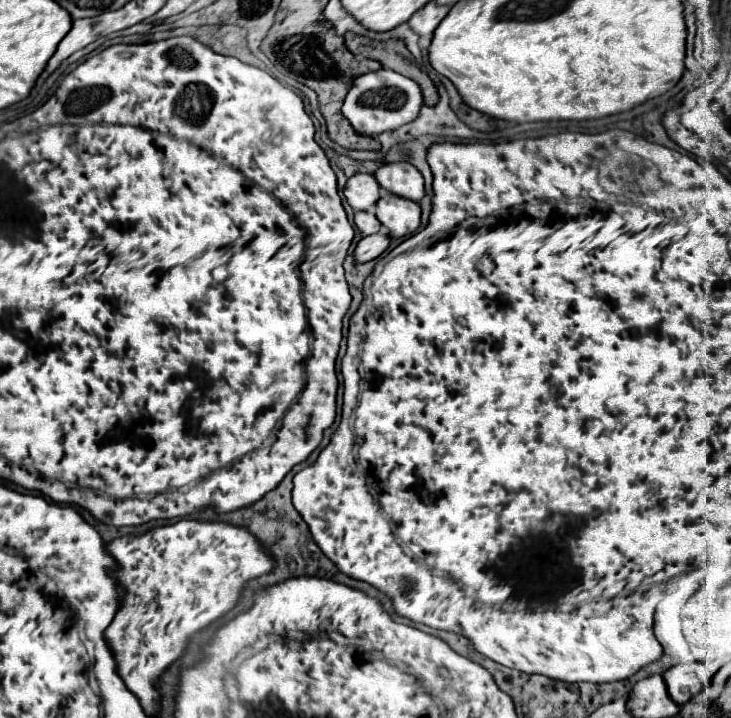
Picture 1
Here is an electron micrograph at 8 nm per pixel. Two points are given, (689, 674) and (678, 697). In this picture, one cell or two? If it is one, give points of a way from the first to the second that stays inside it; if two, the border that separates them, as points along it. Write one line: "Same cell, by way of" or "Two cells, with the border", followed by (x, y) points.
Same cell, by way of (675, 681)

